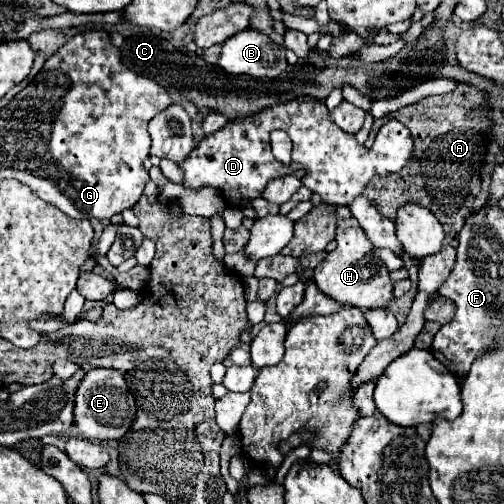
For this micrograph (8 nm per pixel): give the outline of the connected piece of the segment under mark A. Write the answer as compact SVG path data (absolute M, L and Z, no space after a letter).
M458 86L456 92L452 92L452 94L428 96L412 106L406 106L398 112L388 114L388 116L376 120L370 130L368 142L364 144L366 148L372 146L382 124L390 118L396 118L410 130L410 134L414 138L414 152L404 170L400 170L396 174L388 174L384 178L374 178L372 182L368 182L364 196L368 200L372 200L378 206L380 214L388 216L390 220L396 218L396 210L400 206L404 206L406 202L416 202L420 206L428 206L434 212L434 216L440 220L440 224L444 226L446 236L444 236L442 250L434 256L426 256L420 264L418 296L412 304L412 312L408 314L406 324L400 326L396 330L396 334L390 336L388 340L378 342L372 348L372 354L368 354L368 358L364 358L364 362L356 370L356 378L352 378L352 386L350 386L352 392L368 380L376 382L380 378L380 374L384 372L384 368L394 358L402 356L404 352L408 352L414 346L414 340L426 322L422 312L428 306L430 296L436 294L438 286L448 278L448 274L454 266L456 246L458 246L458 230L462 230L466 218L472 214L472 202L474 202L476 194L480 192L480 176L478 176L480 160L486 150L486 146L484 146L486 132L490 130L490 124L492 124L490 110L486 106L488 106L488 102L482 92L476 92L472 86Z

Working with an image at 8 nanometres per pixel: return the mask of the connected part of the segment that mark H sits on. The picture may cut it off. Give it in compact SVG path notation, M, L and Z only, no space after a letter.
M336 206L338 214L338 230L336 242L338 246L324 258L322 268L316 266L314 280L316 286L330 298L338 302L348 302L358 308L384 308L392 300L392 280L388 276L386 266L372 256L374 244L368 240L364 230L358 226L356 218L352 218L346 206Z

